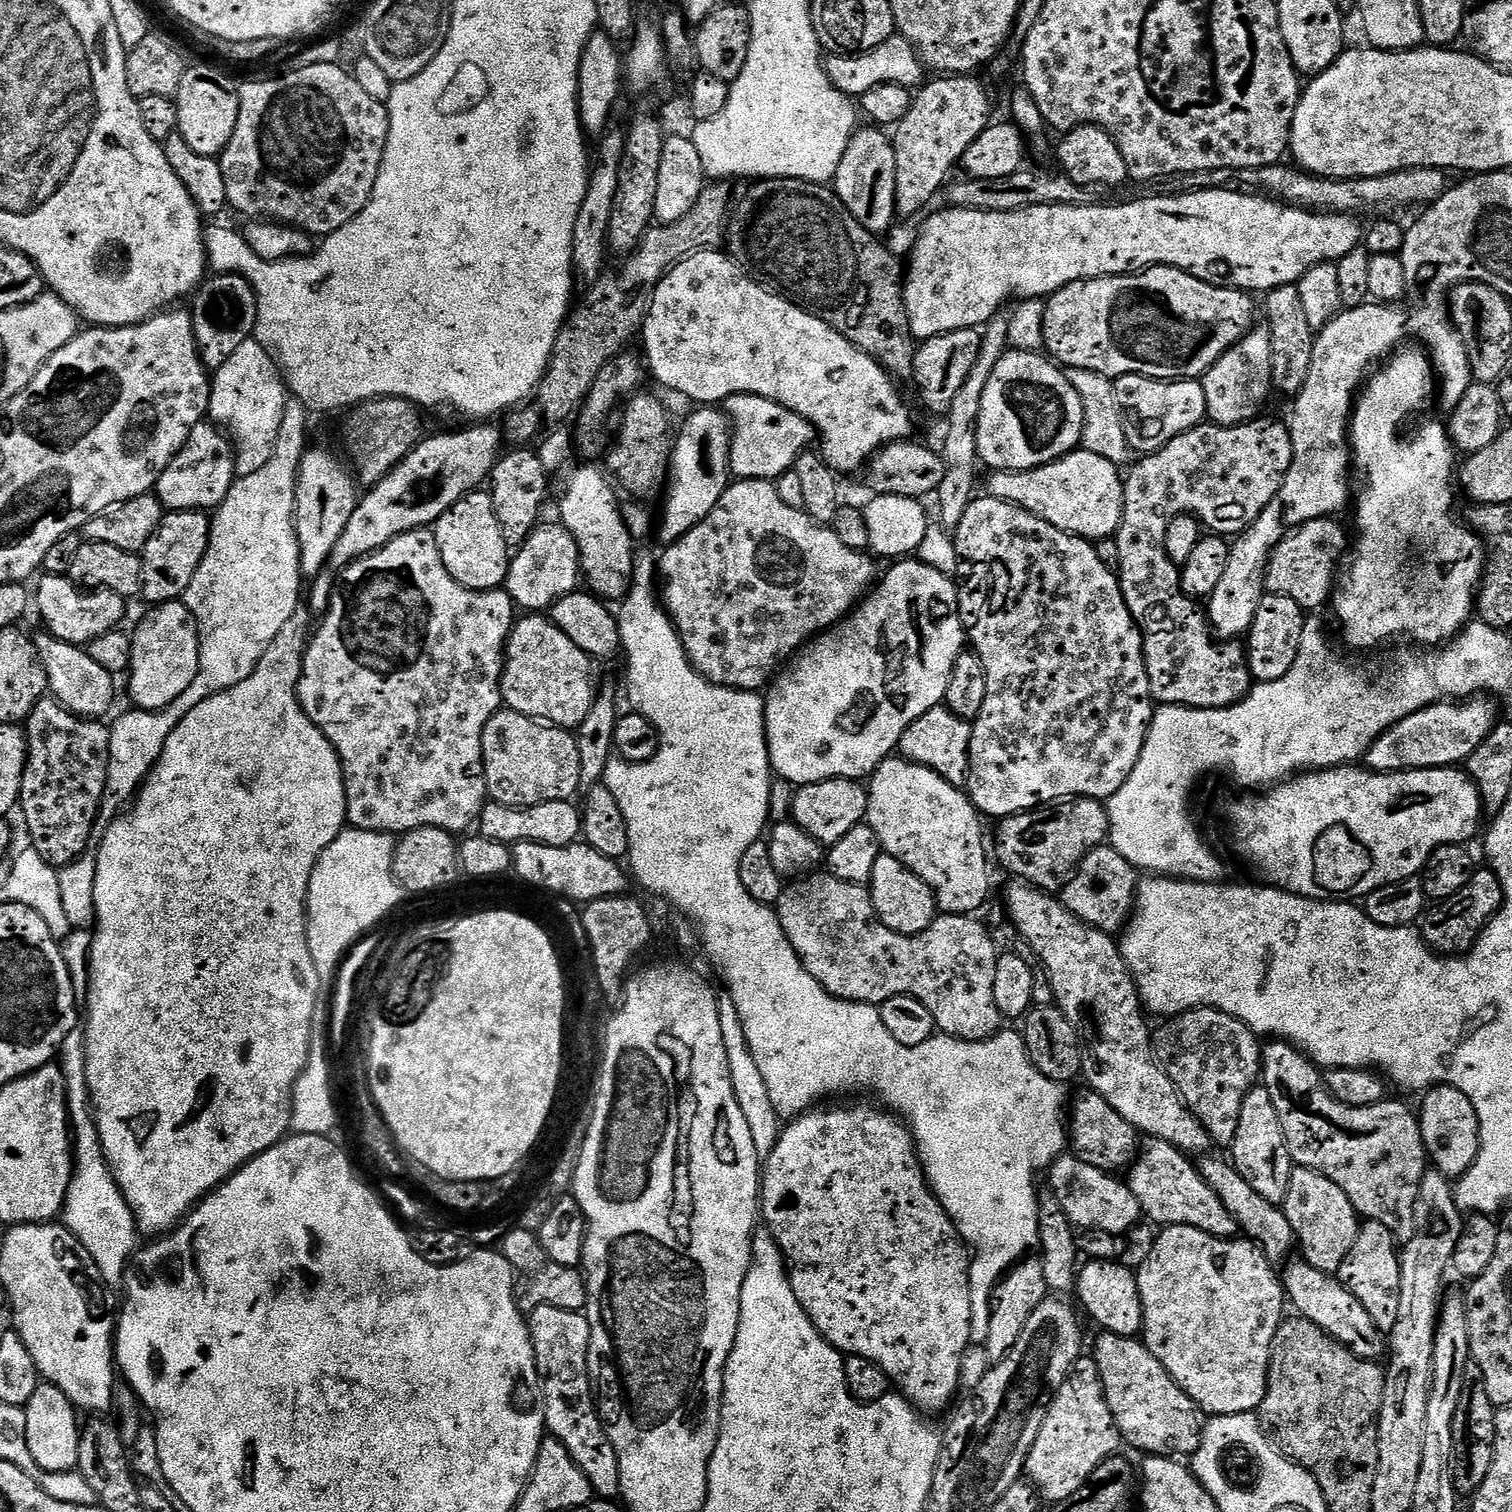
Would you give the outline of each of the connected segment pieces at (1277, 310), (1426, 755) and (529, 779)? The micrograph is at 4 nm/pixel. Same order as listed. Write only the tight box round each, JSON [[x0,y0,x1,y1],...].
[[1262,284,1314,398],[1362,695,1498,772],[482,710,581,808]]

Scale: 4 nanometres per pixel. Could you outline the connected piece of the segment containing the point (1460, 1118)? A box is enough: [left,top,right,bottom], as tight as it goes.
[1418,1084,1480,1178]

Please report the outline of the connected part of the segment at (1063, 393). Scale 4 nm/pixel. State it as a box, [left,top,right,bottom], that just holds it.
[976,350,1084,472]

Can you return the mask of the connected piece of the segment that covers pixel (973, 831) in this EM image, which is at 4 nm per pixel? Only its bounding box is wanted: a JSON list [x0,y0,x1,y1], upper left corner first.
[866,758,988,916]

